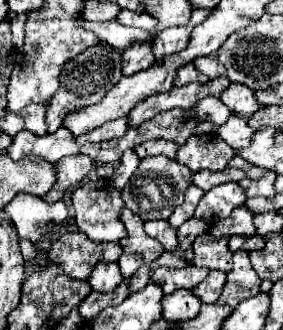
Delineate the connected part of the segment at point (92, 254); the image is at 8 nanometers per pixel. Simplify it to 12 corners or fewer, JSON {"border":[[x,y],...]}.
{"border":[[68,232],[48,260],[86,280],[98,262],[118,262],[116,242],[96,244]]}

